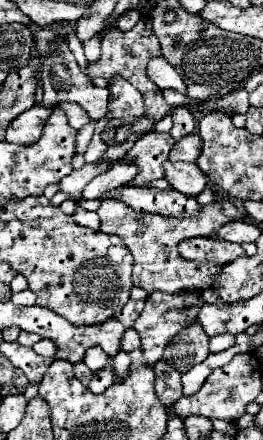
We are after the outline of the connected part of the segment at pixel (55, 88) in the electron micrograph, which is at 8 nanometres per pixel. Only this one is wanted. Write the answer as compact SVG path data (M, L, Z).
M56 24L50 26L38 26L34 30L34 40L36 40L36 50L38 50L38 58L40 58L40 78L42 78L42 86L44 86L44 100L42 106L46 108L54 108L60 102L76 102L80 104L92 120L100 120L104 118L104 114L108 112L108 96L110 90L108 88L96 88L92 84L92 80L88 80L88 76L80 70L80 66L74 60L72 50L68 48L68 40L66 36L60 32L60 28Z

